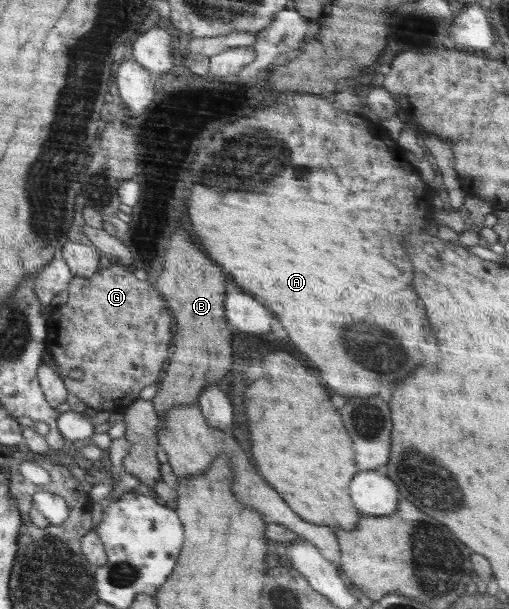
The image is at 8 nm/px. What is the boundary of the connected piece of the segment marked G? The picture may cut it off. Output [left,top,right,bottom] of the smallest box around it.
[48,265,172,412]

